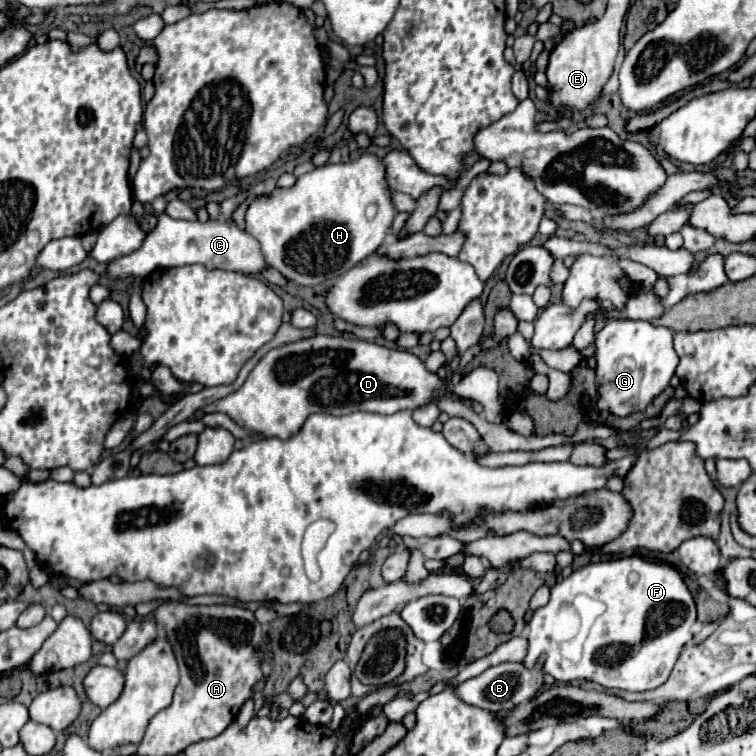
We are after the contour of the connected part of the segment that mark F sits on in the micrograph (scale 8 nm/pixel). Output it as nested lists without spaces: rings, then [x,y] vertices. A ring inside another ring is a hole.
[[[630,556],[630,558],[620,558],[620,560],[606,560],[606,562],[596,562],[596,564],[588,564],[580,570],[574,570],[568,578],[564,578],[562,582],[558,582],[552,590],[550,590],[550,602],[542,608],[538,608],[532,616],[532,620],[528,622],[528,654],[524,658],[524,666],[526,668],[534,668],[538,658],[546,658],[544,660],[544,672],[550,674],[554,680],[558,682],[572,682],[572,680],[592,680],[604,688],[618,688],[618,690],[628,690],[628,692],[644,692],[644,690],[654,690],[660,684],[664,684],[680,656],[682,646],[692,638],[690,634],[690,626],[696,622],[696,606],[692,600],[692,594],[688,592],[682,576],[678,574],[676,568],[672,568],[670,564],[658,564],[658,562],[650,562],[644,560],[640,556]]]

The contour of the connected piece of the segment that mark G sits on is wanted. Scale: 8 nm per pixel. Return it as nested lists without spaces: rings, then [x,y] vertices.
[[[604,316],[604,326],[594,334],[596,358],[596,388],[598,400],[612,416],[630,416],[642,412],[670,384],[678,366],[678,356],[672,346],[674,332],[664,326],[654,326],[646,320],[616,320]]]

